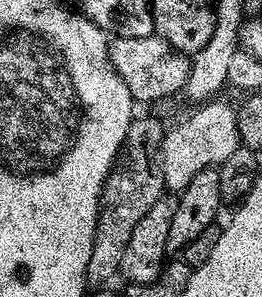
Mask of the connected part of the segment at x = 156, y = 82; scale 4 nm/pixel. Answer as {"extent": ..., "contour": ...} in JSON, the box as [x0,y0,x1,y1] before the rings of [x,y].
{"extent":[110,36,190,103],"contour":[[[157,36],[126,37],[130,38],[118,38],[110,42],[110,63],[137,103],[160,100],[185,89],[186,79],[190,76],[187,55],[178,53]]]}

